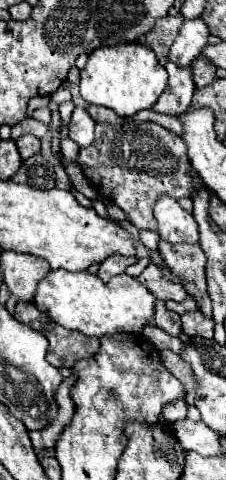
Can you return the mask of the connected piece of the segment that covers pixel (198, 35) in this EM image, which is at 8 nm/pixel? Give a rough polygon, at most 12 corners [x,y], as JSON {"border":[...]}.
{"border":[[200,17],[184,21],[170,61],[190,67],[208,43]]}

